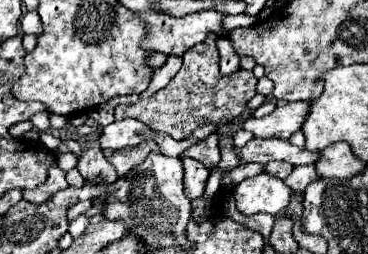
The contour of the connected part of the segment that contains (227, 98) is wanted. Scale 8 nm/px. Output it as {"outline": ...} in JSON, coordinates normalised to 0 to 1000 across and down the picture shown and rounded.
{"outline":[[[571,126],[565,150],[495,220],[489,283],[457,323],[451,346],[424,370],[375,394],[370,409],[315,417],[315,472],[370,465],[418,520],[446,520],[473,551],[505,551],[522,520],[554,488],[582,480],[592,504],[630,480],[647,449],[663,441],[668,402],[696,370],[696,307],[674,276],[641,276],[630,299],[598,299],[592,283],[592,189],[587,134]]]}

